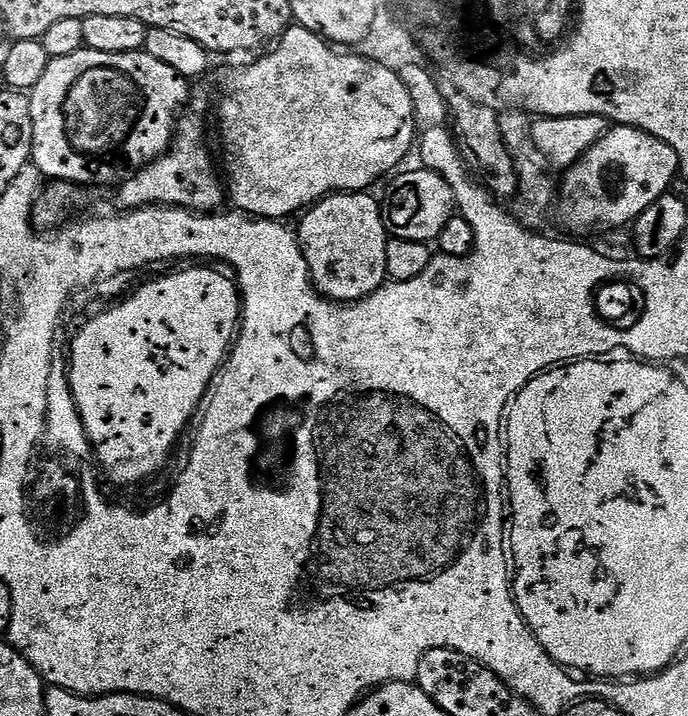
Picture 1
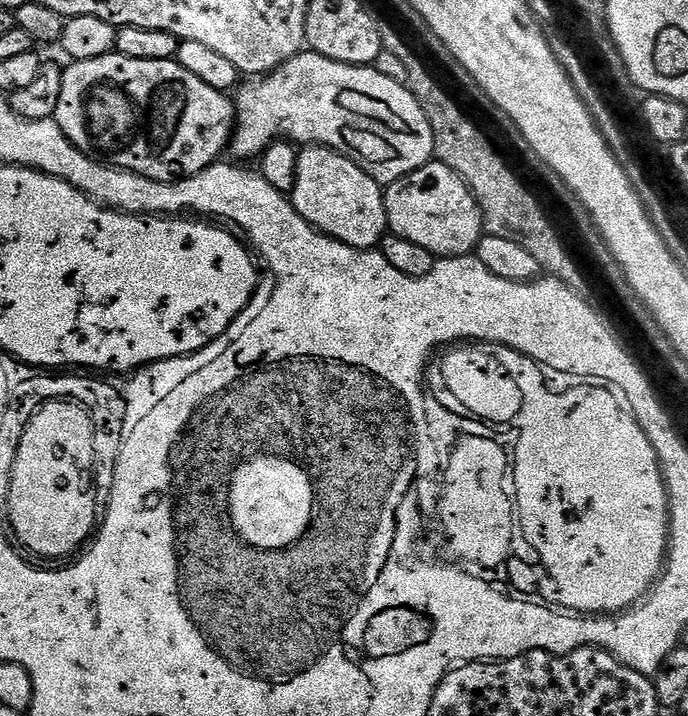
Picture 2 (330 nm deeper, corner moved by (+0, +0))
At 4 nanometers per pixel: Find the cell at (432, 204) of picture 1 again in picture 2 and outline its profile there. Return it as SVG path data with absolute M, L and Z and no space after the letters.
M439 162L424 164L401 180L387 185L384 188L384 205L391 235L401 236L406 238L406 242L414 242L418 246L423 246L437 258L475 253L476 244L484 232L484 216L480 213L480 207L476 205L476 199L472 197L471 188L464 183L464 179L458 173L450 170L450 166Z

